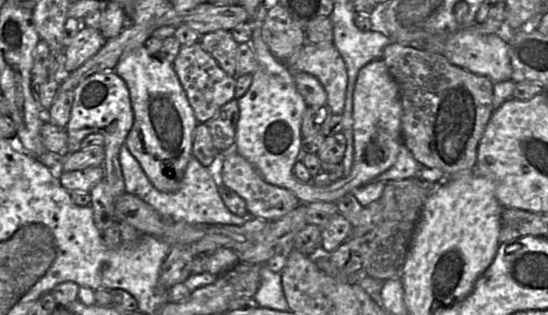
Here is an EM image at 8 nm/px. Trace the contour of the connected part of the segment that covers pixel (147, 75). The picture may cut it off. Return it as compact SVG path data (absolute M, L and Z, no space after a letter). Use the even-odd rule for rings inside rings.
M144 46L125 54L119 60L114 71L128 87L134 113L134 123L124 144L137 159L144 173L157 190L166 193L177 191L180 188L187 164L193 157L193 134L198 121L172 64L152 56Z

